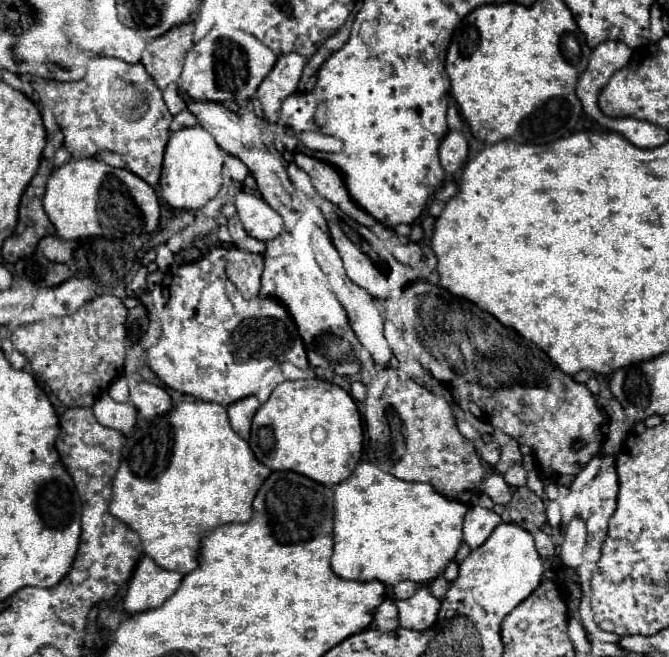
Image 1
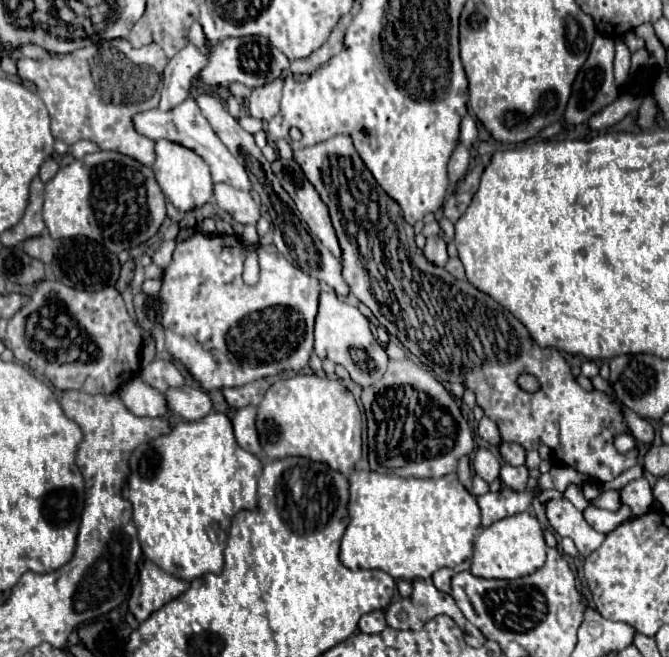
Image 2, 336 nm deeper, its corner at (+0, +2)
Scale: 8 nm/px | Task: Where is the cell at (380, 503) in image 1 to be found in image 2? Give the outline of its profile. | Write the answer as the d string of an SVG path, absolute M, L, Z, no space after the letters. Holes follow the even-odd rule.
M354 471L350 477L350 501L348 501L348 515L350 515L350 523L346 527L346 533L342 537L342 545L340 545L340 563L348 569L380 569L386 571L388 575L392 575L394 579L404 579L404 581L412 581L412 579L424 579L430 581L432 573L442 569L442 567L456 567L458 563L466 561L468 557L472 557L472 541L476 535L476 529L480 527L480 509L476 505L476 497L470 495L458 481L456 475L448 475L448 477L440 477L440 479L402 479L396 475L382 475L382 473L374 473L374 471Z

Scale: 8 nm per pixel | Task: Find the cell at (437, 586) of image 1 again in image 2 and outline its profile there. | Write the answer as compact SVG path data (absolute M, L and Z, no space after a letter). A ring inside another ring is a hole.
M438 569L436 573L434 573L434 587L436 589L440 589L442 593L450 593L450 579L452 579L452 575L454 575L454 571L452 569Z

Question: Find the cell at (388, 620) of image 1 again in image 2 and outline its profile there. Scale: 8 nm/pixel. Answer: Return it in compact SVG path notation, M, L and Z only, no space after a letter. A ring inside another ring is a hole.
M384 611L366 613L366 615L360 619L360 623L358 623L358 629L360 629L362 633L380 633L384 627L386 627Z

